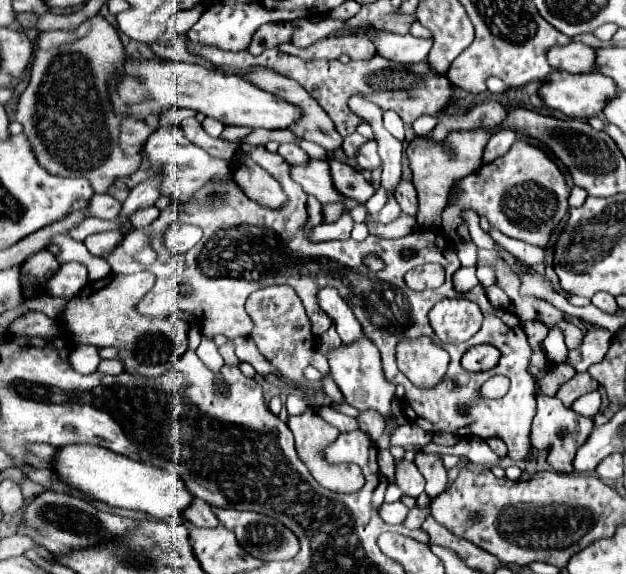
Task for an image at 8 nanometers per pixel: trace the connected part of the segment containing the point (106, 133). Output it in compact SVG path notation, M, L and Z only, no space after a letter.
M100 16L86 20L76 30L54 30L38 34L38 48L32 62L32 76L28 88L18 100L16 118L24 126L24 134L30 140L34 156L42 168L54 176L76 178L82 176L90 182L96 194L104 194L116 178L130 176L140 168L140 148L134 152L134 158L126 158L120 148L120 116L110 108L106 80L118 64L124 62L124 46L118 38L118 32Z

